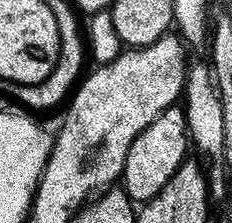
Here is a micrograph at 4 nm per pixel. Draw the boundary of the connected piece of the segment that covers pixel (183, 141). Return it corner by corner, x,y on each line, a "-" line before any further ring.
183,107
167,108
154,122
134,138
130,150
126,154
126,166
122,177
122,187
128,193
129,200
145,202
152,200
168,181
190,152
190,137
188,123
184,117

